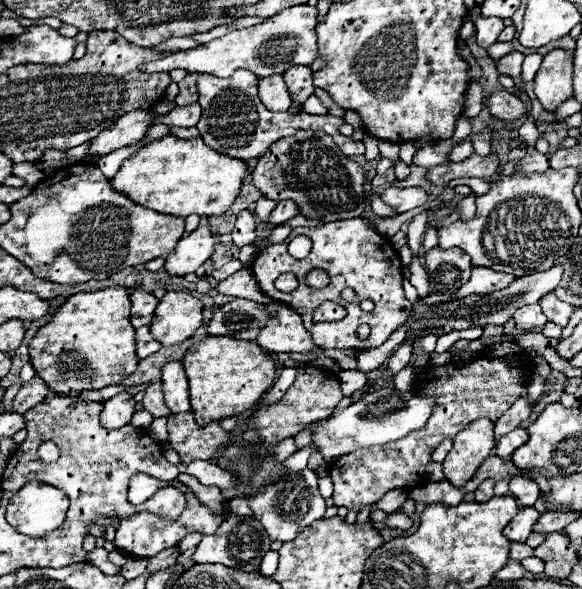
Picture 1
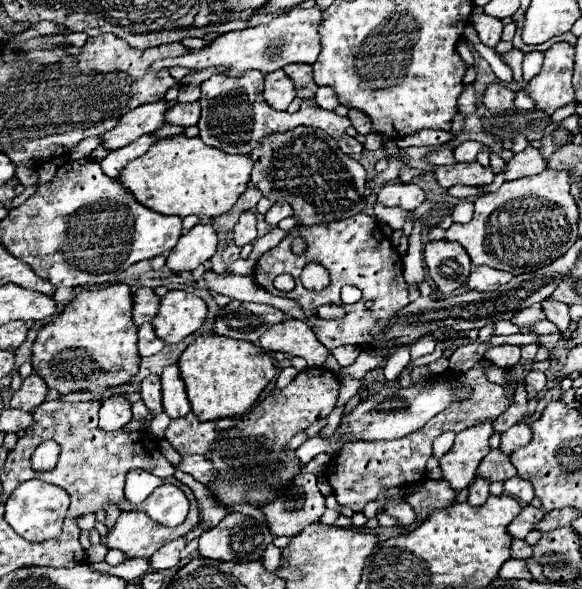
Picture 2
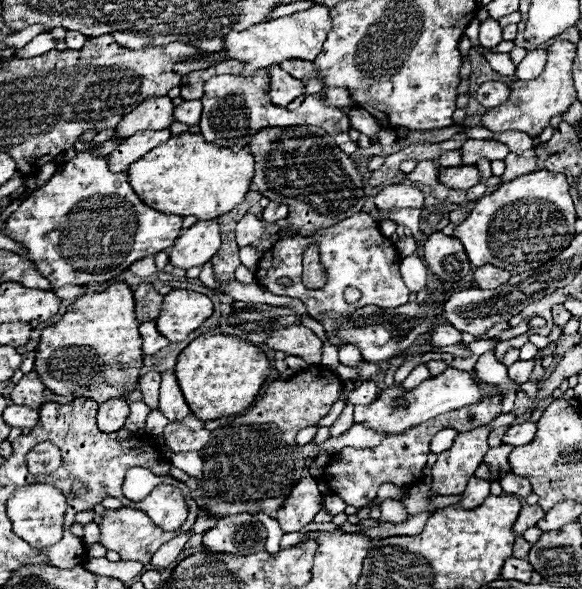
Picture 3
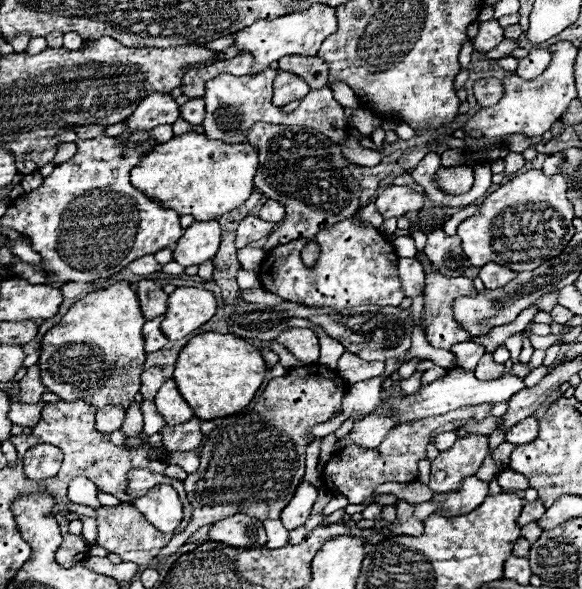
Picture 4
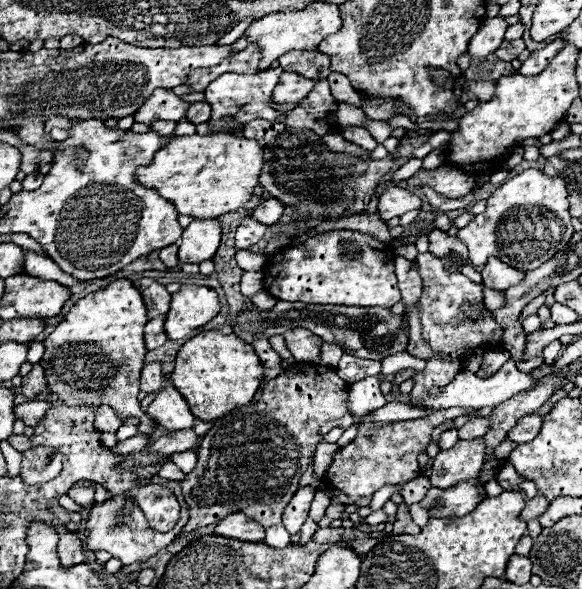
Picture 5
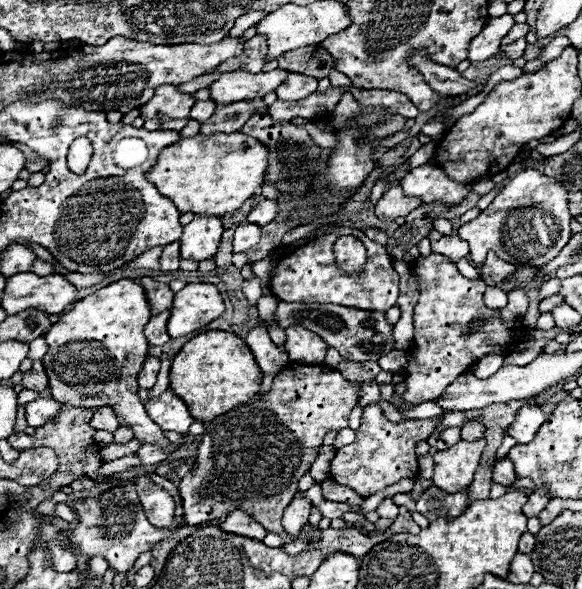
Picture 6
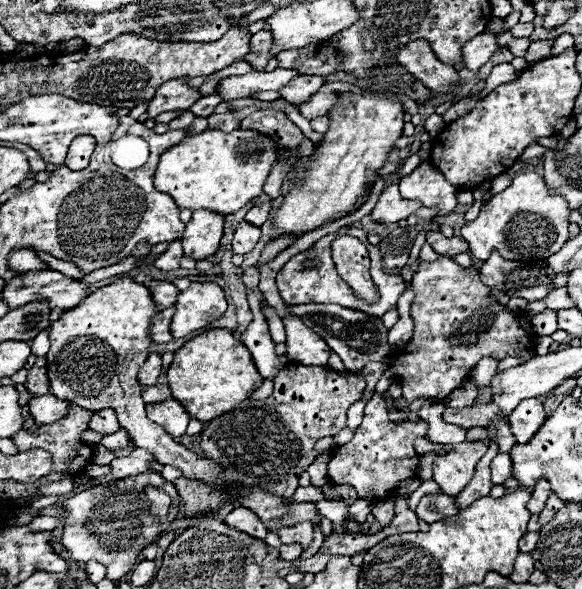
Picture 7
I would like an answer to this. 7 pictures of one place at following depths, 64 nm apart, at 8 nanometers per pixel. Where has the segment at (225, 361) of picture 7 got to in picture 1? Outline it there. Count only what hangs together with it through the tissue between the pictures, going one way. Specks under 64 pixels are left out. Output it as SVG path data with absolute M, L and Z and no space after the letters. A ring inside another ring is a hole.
M208 336L196 342L186 350L182 366L190 384L190 402L198 424L218 422L246 412L258 404L260 396L276 378L276 364L268 352L264 352L256 342L228 336Z

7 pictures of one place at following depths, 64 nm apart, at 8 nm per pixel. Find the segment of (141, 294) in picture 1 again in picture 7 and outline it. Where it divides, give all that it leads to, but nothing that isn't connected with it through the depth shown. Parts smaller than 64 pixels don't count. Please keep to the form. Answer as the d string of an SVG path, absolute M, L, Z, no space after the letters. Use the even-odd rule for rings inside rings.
M148 280L144 286L150 288L154 302L158 306L158 310L164 310L168 306L174 306L178 300L180 290L172 284L172 282L162 282L162 280Z

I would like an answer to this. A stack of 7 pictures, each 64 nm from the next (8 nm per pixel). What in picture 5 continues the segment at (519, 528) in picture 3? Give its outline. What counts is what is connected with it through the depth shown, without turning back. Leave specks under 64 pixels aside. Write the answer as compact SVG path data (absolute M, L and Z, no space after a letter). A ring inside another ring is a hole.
M538 494L526 502L520 516L522 516L522 520L532 520L532 518L538 518L540 514L544 514L546 508L548 508L548 500L542 494Z

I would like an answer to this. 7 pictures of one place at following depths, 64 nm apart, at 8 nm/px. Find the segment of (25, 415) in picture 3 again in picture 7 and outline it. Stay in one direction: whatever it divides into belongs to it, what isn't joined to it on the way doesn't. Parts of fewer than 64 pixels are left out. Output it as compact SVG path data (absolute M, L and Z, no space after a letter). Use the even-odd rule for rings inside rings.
M54 394L36 396L28 404L30 404L30 414L32 414L34 422L40 426L60 420L62 416L66 416L70 412L70 406L72 406L68 400L60 400Z

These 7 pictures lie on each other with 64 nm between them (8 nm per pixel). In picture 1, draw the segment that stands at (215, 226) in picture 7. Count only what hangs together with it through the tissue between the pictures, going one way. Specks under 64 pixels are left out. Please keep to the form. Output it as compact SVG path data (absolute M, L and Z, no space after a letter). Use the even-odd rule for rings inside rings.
M198 226L194 232L190 232L188 236L184 236L178 246L174 248L174 252L168 254L166 258L166 270L170 276L186 276L196 272L214 252L214 236L210 232L210 228Z

